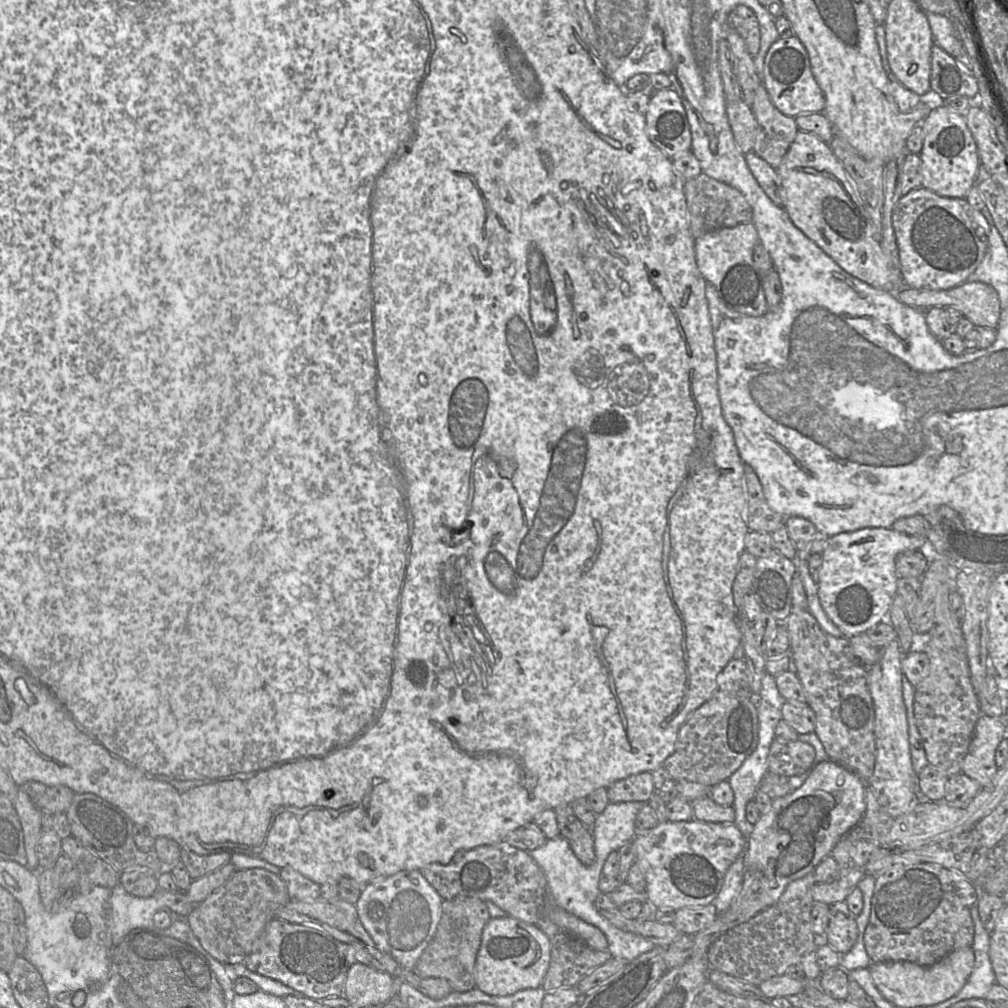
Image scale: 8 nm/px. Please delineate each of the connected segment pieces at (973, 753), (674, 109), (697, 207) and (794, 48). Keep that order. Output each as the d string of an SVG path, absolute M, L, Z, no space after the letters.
M982 714L963 758L961 772L976 780L981 787L992 786L999 769L995 763L995 753L1004 738L1006 728L1003 722L999 718Z
M672 89L654 91L645 113L646 131L667 157L691 151L691 128L681 98Z
M703 172L694 178L686 180L684 191L694 238L721 228L751 223L752 210L743 194L736 188Z
M796 36L779 37L770 46L765 56L761 81L773 105L786 116L794 118L824 110L824 94L812 73L808 53Z

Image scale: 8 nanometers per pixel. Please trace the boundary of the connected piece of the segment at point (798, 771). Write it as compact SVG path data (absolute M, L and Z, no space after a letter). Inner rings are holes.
M775 739L768 754L769 770L791 777L807 773L815 764L815 750L801 741Z

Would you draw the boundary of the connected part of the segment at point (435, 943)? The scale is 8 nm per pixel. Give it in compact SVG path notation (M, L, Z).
M474 897L443 900L436 933L418 959L413 971L424 978L446 979L454 991L476 988L475 964L482 933L491 919L486 901Z

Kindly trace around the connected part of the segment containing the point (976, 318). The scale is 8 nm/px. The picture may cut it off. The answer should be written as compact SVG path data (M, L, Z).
M965 282L957 287L946 290L918 290L904 285L891 292L900 302L916 309L929 309L932 307L954 307L964 317L972 321L976 327L997 328L1001 307L995 289L983 282Z

